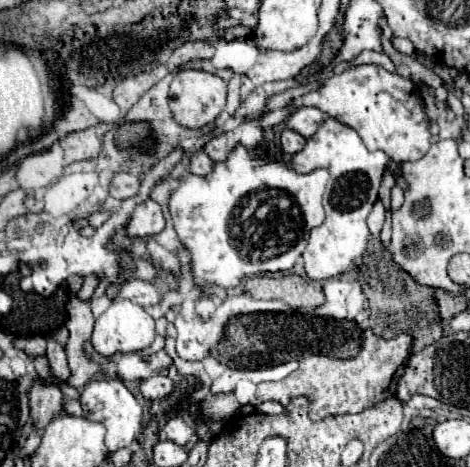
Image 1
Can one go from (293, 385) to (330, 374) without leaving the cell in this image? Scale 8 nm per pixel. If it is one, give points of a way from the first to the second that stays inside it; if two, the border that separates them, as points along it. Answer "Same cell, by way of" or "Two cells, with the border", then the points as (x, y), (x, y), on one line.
Same cell, by way of (309, 379)

